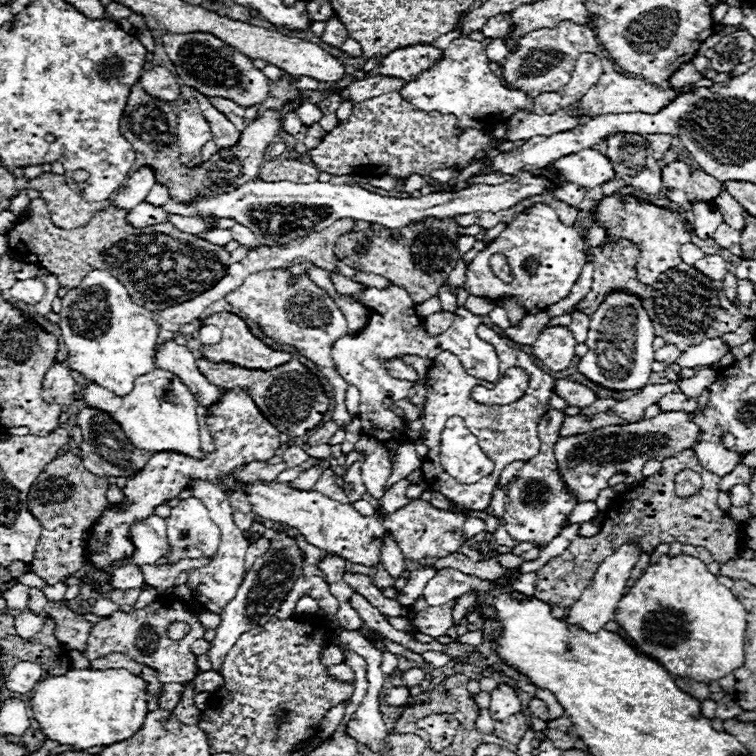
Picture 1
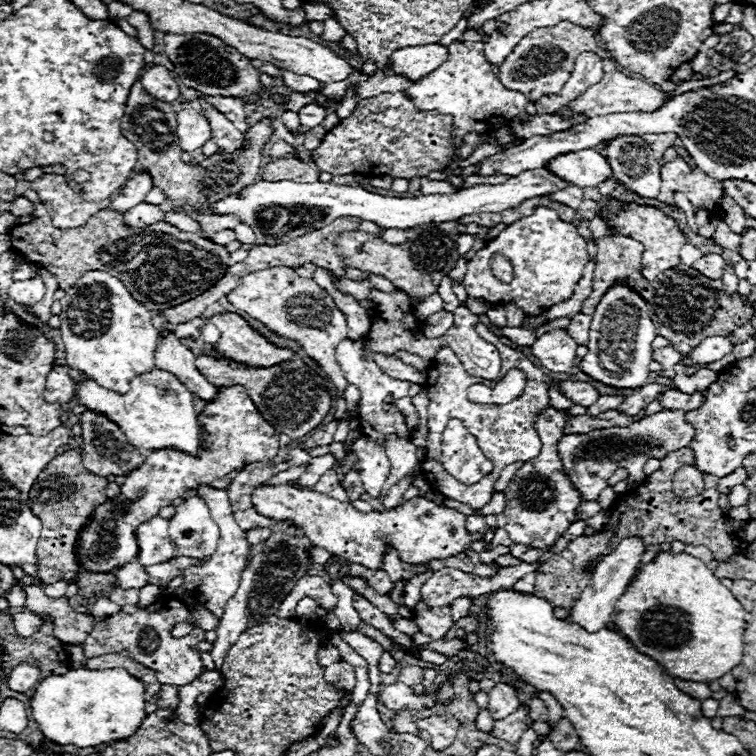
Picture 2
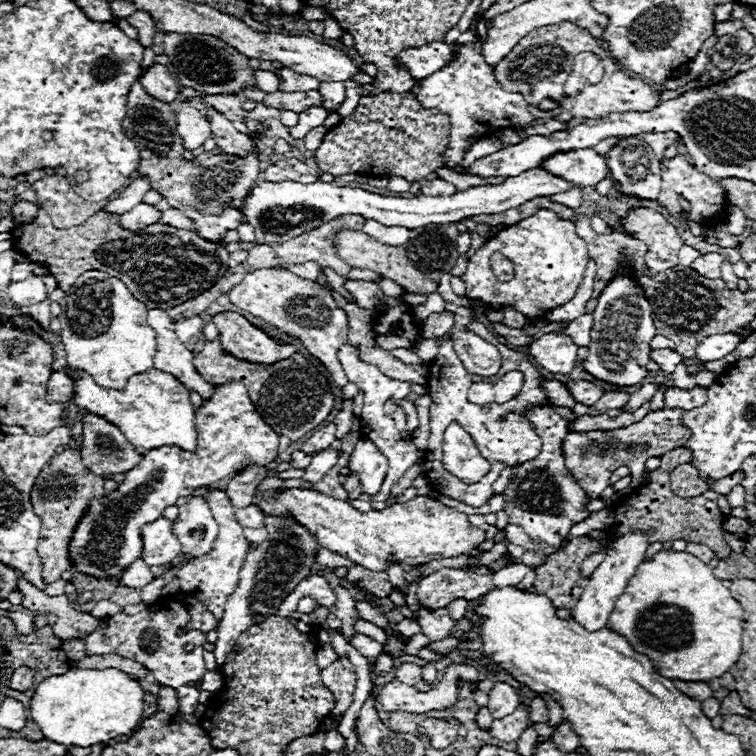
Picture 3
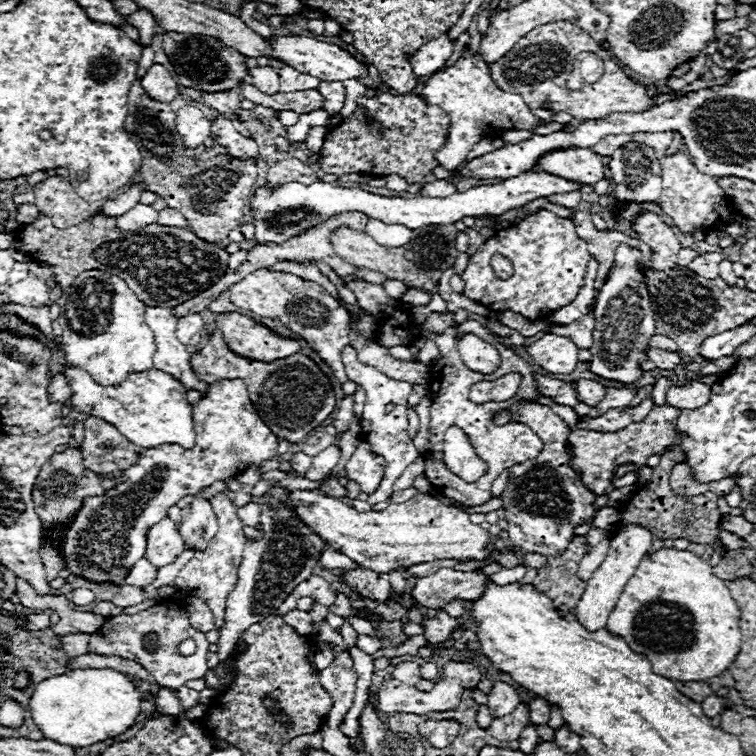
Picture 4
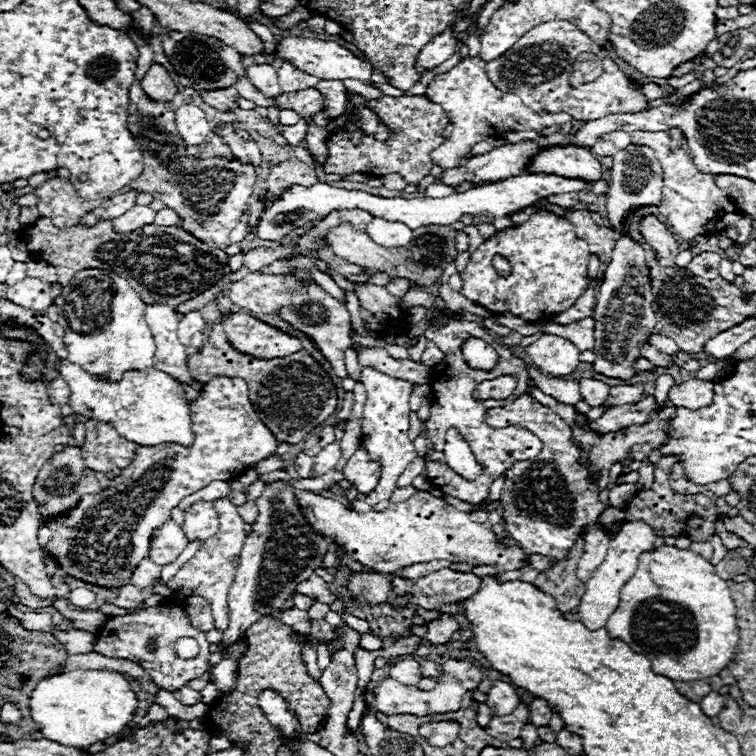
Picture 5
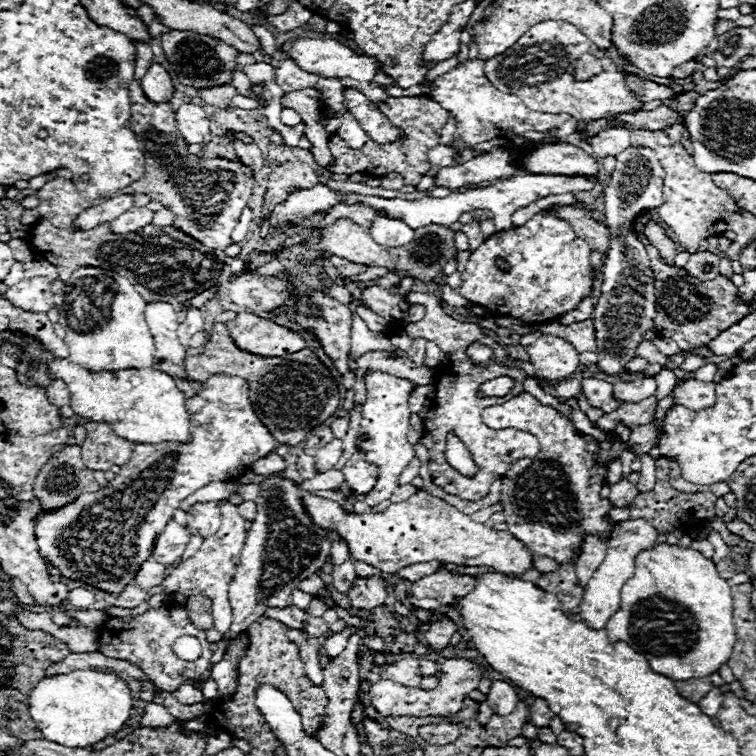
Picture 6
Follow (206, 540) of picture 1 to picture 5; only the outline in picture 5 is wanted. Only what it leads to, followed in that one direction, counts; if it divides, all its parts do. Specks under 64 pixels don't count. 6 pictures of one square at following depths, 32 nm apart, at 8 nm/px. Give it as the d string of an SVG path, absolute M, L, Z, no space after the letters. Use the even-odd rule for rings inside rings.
M198 500L188 510L184 510L182 530L190 542L206 542L212 538L218 532L218 514L214 512L214 504Z

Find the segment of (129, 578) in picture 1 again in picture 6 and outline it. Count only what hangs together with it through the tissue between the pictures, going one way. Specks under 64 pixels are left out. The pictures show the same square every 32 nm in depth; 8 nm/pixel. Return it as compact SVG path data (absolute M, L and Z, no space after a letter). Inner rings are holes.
M146 560L140 566L140 570L136 572L134 584L138 584L140 588L146 588L146 590L150 590L154 586L160 586L162 580L164 580L164 568L166 568L164 564L158 564L154 560Z

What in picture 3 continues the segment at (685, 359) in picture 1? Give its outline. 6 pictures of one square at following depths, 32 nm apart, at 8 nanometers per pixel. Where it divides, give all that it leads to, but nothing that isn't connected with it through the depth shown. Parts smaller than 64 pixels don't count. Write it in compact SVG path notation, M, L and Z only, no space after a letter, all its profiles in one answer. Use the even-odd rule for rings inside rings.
M716 334L706 338L698 348L696 348L696 358L700 362L712 362L712 360L720 360L726 354L730 354L736 346L738 346L738 336L736 334Z

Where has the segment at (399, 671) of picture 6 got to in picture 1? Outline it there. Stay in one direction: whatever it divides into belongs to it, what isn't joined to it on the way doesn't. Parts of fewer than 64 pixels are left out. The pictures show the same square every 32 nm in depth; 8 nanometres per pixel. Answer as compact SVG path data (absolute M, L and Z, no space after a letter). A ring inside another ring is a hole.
M410 668L410 670L404 672L406 686L418 686L418 684L422 684L424 678L426 678L426 674L424 674L422 668Z

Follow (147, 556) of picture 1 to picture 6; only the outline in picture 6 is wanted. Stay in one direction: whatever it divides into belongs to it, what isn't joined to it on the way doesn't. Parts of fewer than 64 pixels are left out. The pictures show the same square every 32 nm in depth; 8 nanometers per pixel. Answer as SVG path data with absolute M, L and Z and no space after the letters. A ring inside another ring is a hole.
M170 520L166 528L156 536L152 558L162 564L174 564L182 556L188 540L190 540L188 530L176 524L174 520Z

